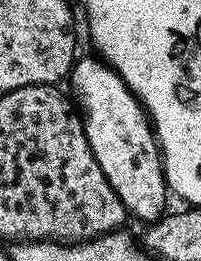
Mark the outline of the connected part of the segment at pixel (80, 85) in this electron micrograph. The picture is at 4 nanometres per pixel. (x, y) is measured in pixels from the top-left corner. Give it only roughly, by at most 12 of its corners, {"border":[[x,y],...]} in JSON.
{"border":[[101,57],[68,76],[86,138],[127,214],[167,212],[142,102]]}

